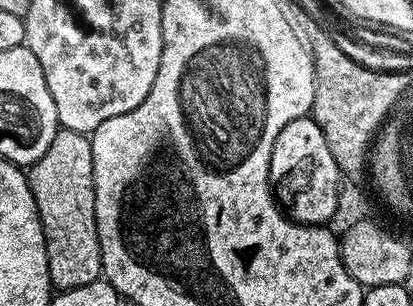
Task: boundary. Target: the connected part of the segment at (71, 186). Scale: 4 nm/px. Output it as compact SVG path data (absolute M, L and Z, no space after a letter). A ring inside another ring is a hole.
M57 128L50 147L46 147L46 155L38 159L27 170L28 186L34 195L36 210L40 216L40 226L44 228L44 246L48 260L48 280L53 290L86 287L86 283L94 283L102 277L102 255L98 239L98 223L94 207L94 163L92 162L92 142L89 134Z

